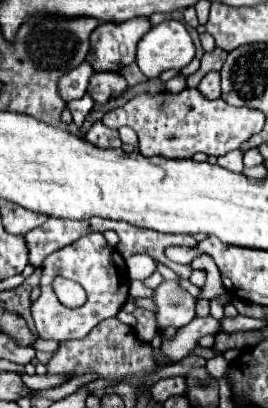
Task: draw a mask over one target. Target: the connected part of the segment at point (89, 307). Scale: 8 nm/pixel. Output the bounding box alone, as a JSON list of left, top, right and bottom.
[32,234,130,342]

